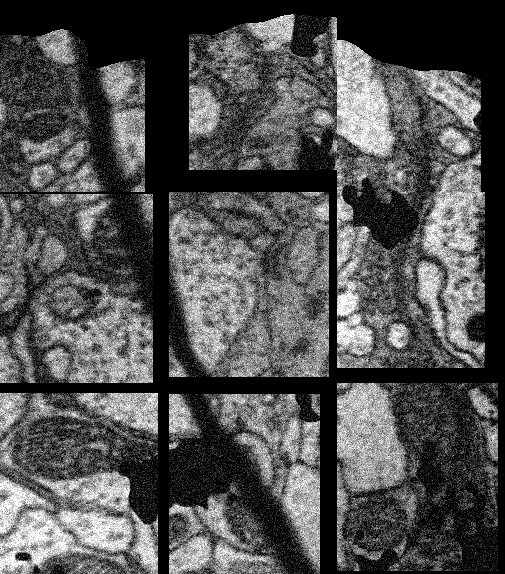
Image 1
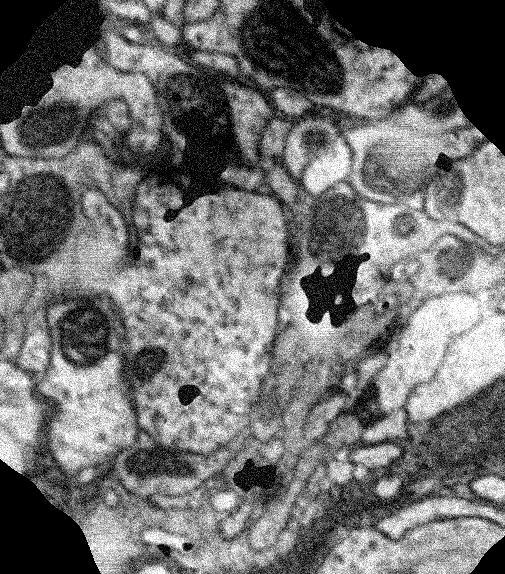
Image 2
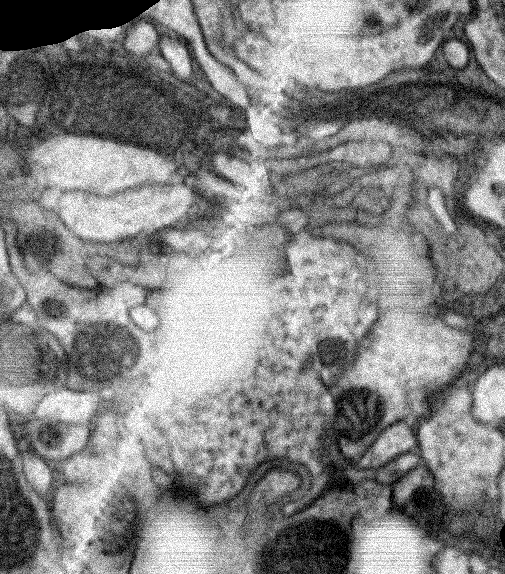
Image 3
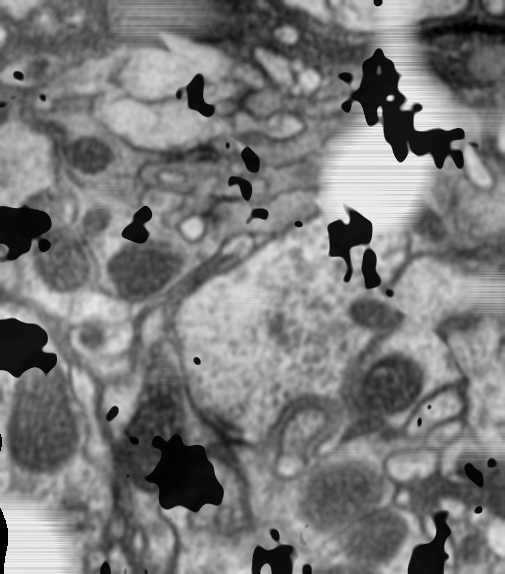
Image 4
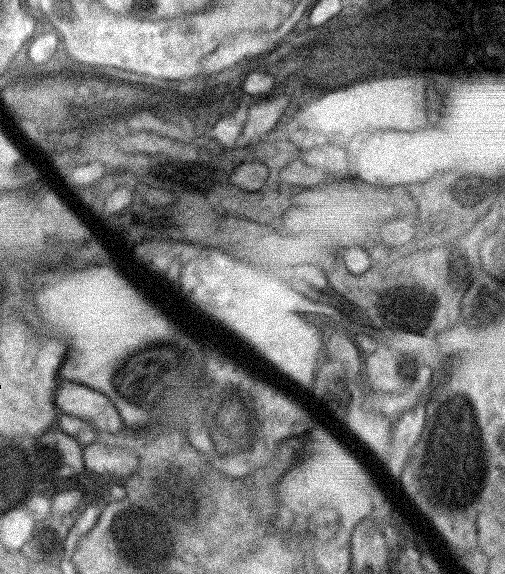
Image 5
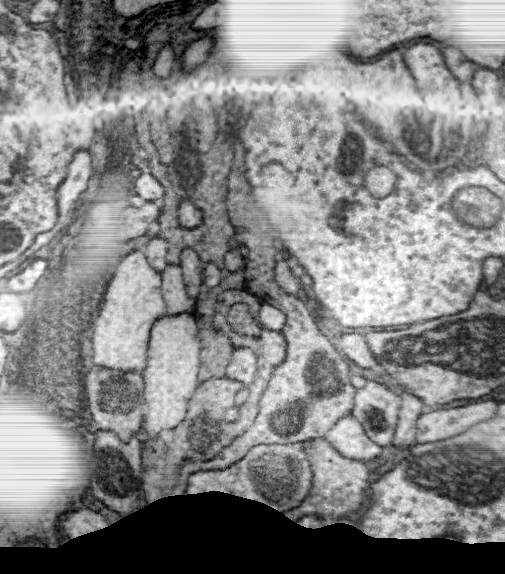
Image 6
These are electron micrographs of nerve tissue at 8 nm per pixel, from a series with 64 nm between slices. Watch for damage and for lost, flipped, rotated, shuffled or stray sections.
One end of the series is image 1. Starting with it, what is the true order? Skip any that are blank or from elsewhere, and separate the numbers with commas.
1, 6, 5, 4, 2, 3

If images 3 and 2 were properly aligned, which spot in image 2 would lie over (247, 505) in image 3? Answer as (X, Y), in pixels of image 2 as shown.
(116, 212)

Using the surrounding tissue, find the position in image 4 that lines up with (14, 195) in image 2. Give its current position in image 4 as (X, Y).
(337, 526)

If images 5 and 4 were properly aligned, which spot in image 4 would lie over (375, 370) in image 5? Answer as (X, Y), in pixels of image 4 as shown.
(123, 335)

